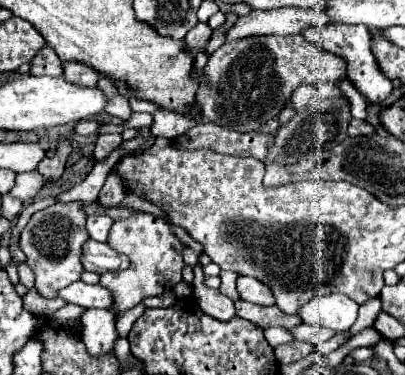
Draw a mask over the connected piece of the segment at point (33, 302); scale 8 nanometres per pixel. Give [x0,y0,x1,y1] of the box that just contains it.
[23,287,67,317]

